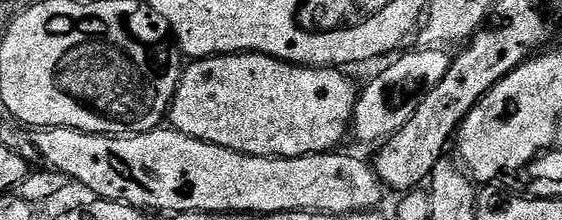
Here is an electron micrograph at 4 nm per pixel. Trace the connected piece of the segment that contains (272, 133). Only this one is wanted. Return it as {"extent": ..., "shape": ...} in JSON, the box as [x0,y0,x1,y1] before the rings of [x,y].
{"extent":[167,53,359,159],"shape":[[[252,53],[213,55],[209,59],[198,59],[182,70],[181,83],[177,87],[173,104],[169,106],[167,123],[172,130],[187,137],[195,137],[211,145],[230,147],[244,155],[268,159],[323,155],[340,148],[337,146],[344,141],[345,135],[347,139],[351,131],[359,87],[345,74],[344,70],[336,67],[300,67],[270,55]]]}

